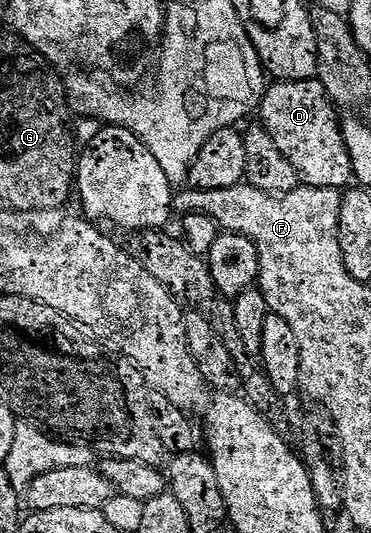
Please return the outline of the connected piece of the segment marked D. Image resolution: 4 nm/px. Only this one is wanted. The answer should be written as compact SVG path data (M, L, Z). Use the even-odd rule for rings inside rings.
M317 78L271 83L260 101L261 112L261 123L272 134L272 142L276 142L280 154L296 166L303 185L342 190L351 183L350 179L355 179L344 124L338 121L339 109Z

